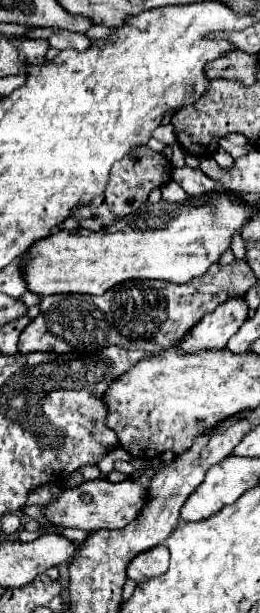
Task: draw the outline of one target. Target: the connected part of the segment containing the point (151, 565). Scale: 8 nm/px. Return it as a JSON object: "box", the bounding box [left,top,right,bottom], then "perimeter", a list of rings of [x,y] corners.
{"box":[128,546,170,584],"perimeter":[[[154,546],[150,550],[146,550],[144,554],[138,554],[130,566],[128,566],[128,578],[134,580],[136,584],[148,578],[156,578],[162,576],[170,566],[170,554],[166,546]]]}

